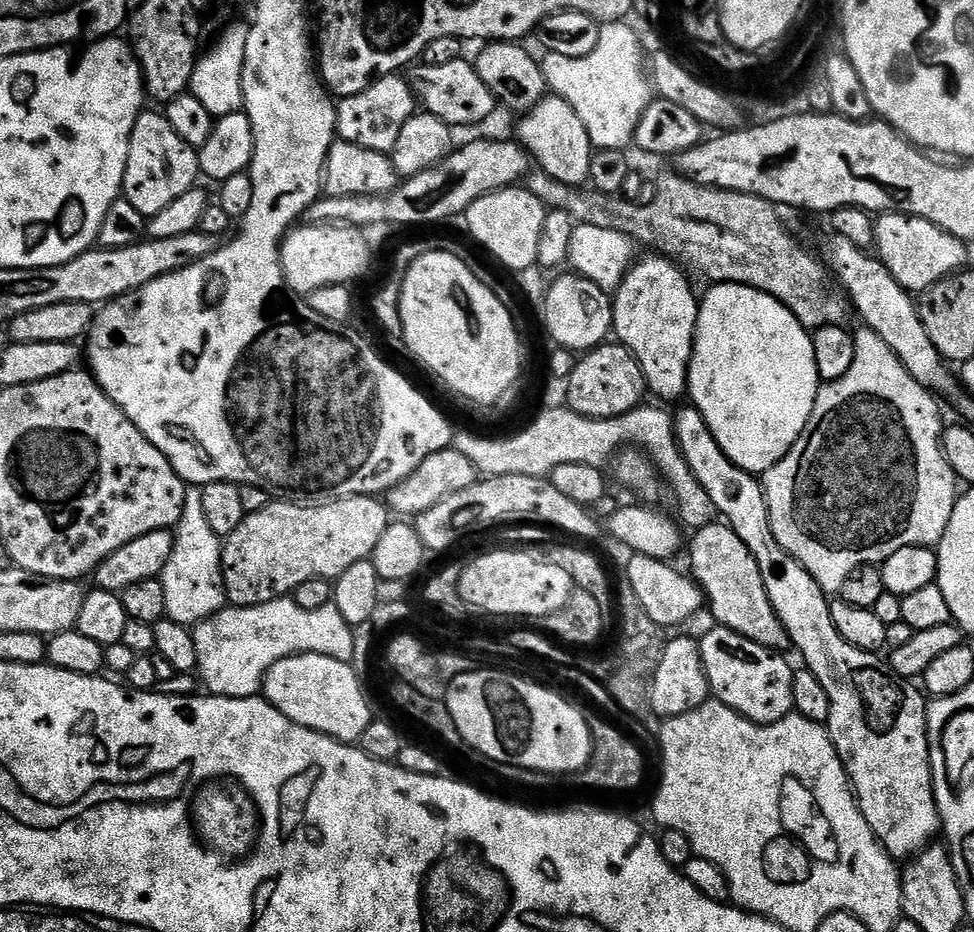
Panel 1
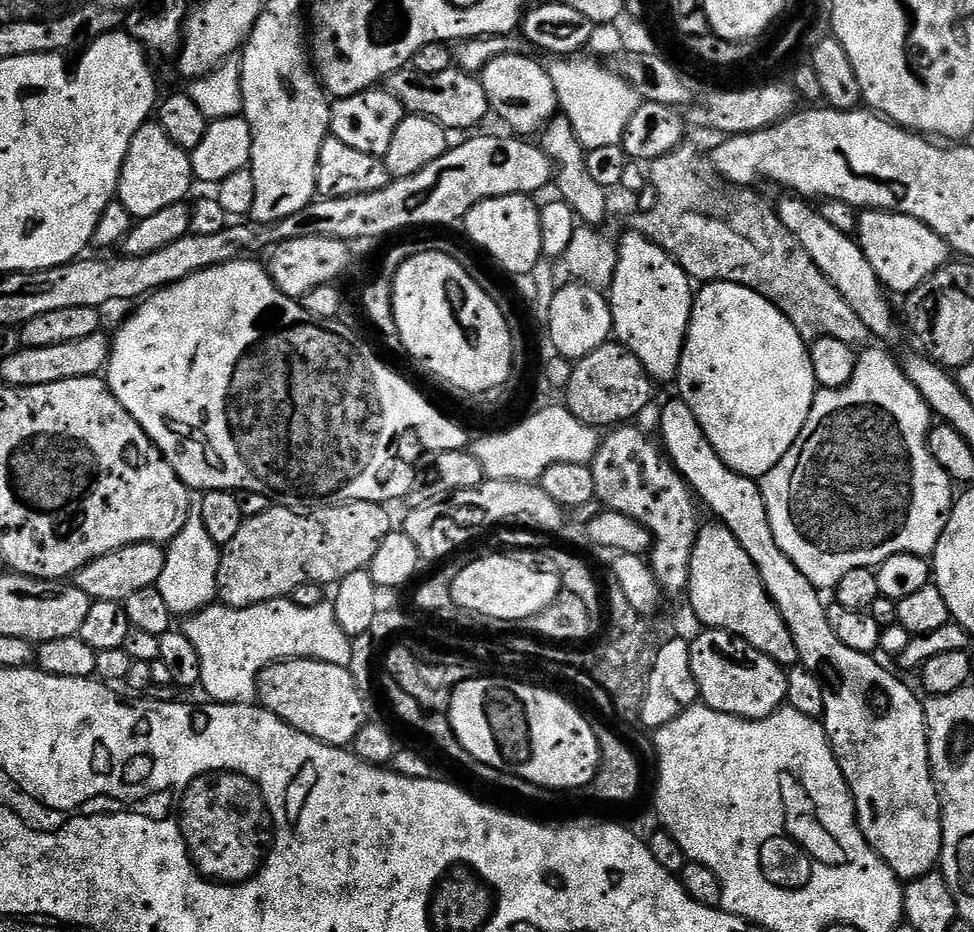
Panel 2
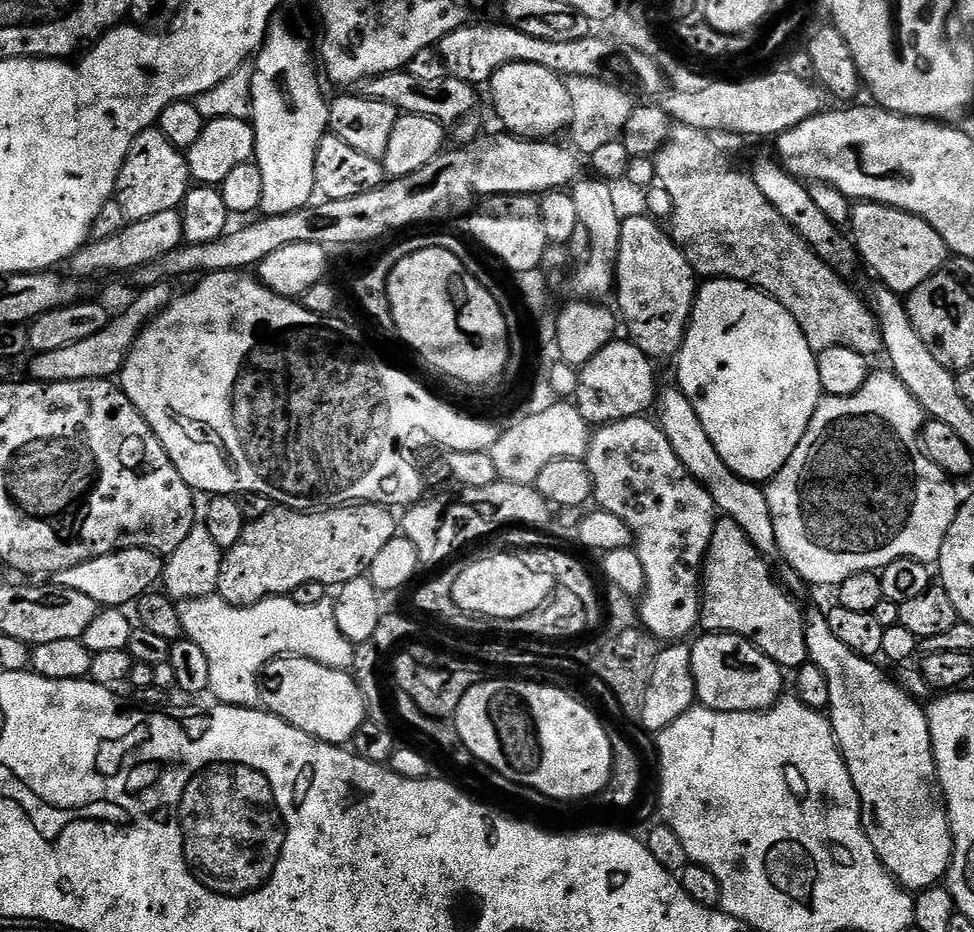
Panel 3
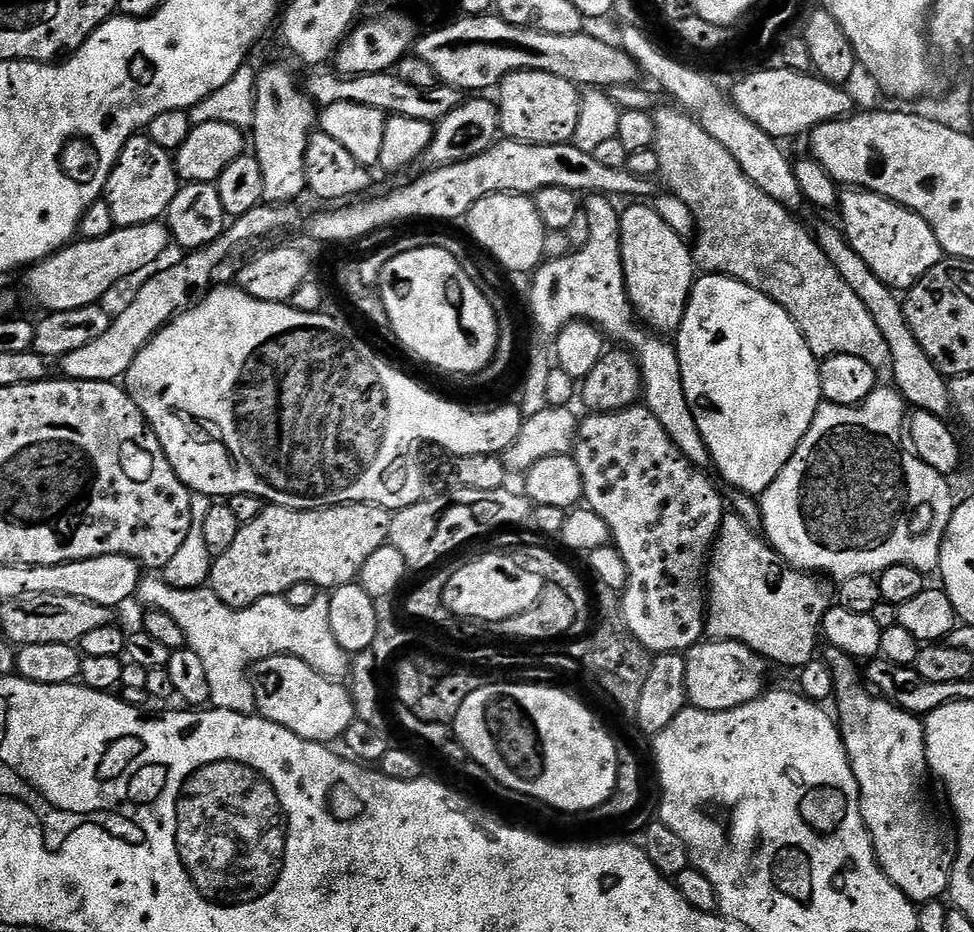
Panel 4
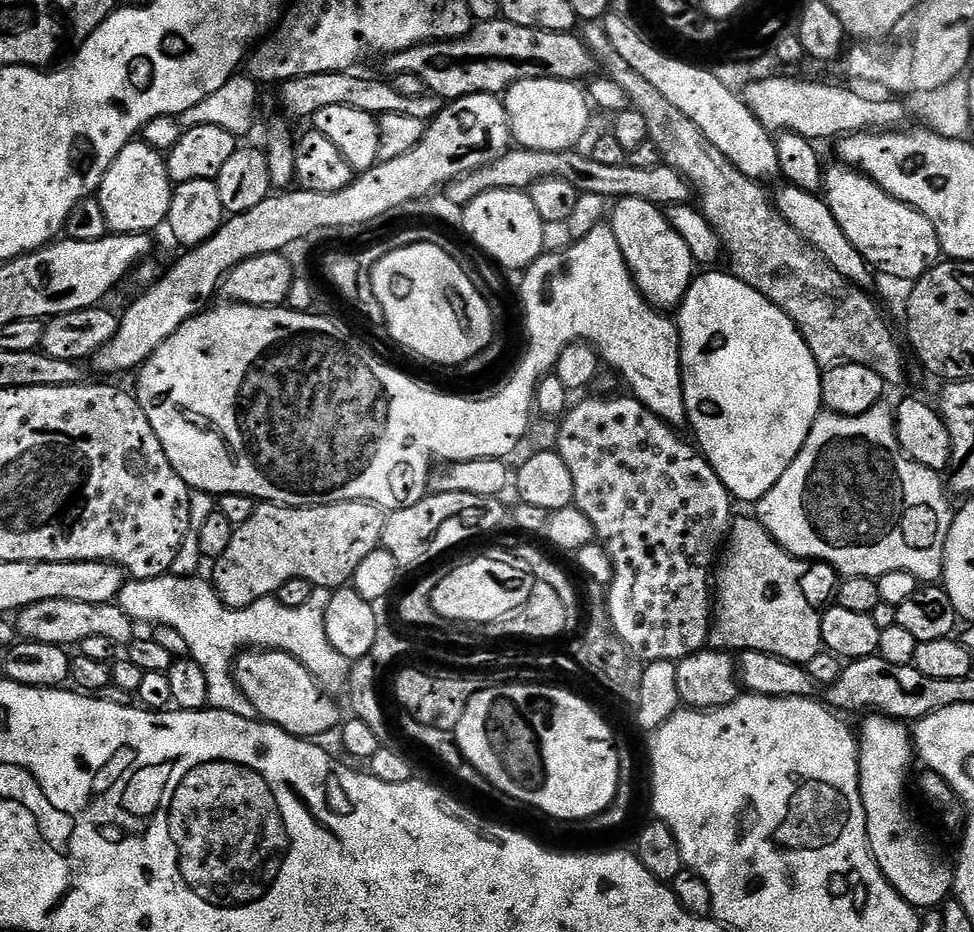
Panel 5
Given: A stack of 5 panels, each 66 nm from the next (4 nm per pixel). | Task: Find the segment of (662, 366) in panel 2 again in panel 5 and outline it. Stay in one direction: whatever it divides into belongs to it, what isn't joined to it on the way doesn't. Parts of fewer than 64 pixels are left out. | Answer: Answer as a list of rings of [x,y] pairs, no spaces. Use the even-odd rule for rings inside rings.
[[[642,198],[615,201],[613,208],[616,209],[612,212],[610,223],[614,230],[614,238],[618,238],[618,246],[622,246],[622,254],[626,258],[637,290],[655,308],[679,309],[694,279],[694,257],[690,246],[686,246],[686,242],[682,242],[682,234],[678,234],[678,230],[670,226],[663,208],[650,202],[642,202]]]

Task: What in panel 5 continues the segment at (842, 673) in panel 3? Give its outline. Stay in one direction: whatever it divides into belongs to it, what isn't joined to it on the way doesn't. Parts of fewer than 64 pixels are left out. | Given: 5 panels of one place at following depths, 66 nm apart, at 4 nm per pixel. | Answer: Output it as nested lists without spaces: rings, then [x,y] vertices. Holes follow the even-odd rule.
[[[868,714],[863,717],[864,725],[858,728],[860,746],[860,797],[866,814],[868,845],[882,870],[882,874],[894,886],[894,890],[907,904],[917,910],[936,910],[953,895],[954,868],[936,853],[924,828],[912,817],[904,791],[908,788],[908,775],[914,761],[914,736],[907,723],[892,720],[889,716]]]

